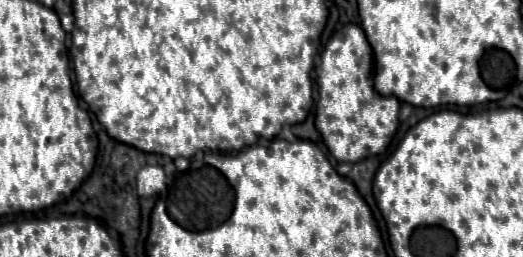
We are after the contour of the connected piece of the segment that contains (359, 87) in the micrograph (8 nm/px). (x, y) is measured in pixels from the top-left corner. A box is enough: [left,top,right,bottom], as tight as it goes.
[315,25,399,163]

